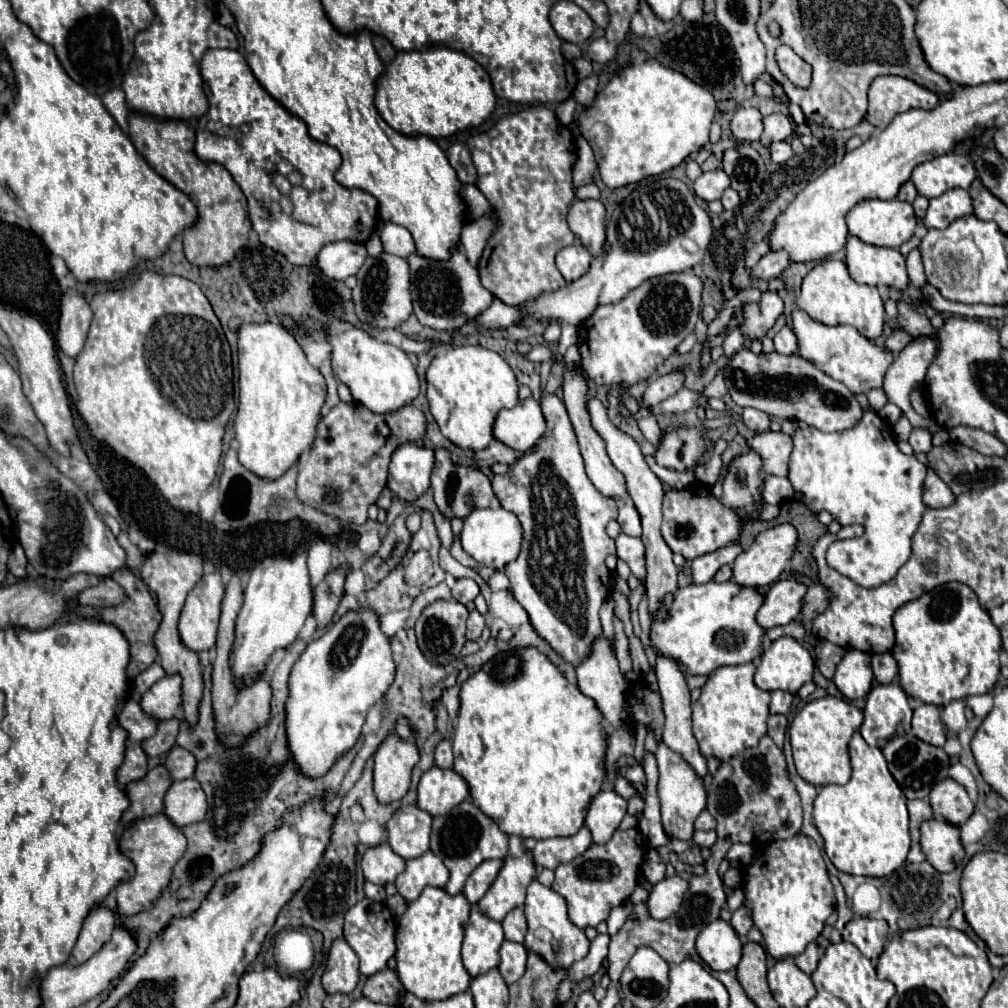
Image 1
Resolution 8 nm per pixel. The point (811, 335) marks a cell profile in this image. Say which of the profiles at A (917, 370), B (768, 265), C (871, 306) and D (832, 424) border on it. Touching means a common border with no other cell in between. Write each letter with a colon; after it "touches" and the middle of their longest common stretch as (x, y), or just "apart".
A: touches (886, 370)
B: apart
C: touches (835, 324)
D: touches (827, 374)

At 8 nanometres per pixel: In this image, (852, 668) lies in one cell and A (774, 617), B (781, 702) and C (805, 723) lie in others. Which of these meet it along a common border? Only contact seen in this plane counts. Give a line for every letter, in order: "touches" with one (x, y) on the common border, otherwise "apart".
A: apart
B: apart
C: touches (848, 700)

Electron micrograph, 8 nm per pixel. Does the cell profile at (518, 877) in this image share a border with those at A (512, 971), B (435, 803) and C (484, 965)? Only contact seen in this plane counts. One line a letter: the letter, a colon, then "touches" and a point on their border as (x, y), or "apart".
A: apart
B: apart
C: touches (485, 914)

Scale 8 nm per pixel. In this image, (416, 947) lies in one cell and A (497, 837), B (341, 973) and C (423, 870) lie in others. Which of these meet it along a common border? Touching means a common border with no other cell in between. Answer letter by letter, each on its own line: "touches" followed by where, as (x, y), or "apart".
A: touches (451, 894)
B: apart
C: touches (423, 889)

